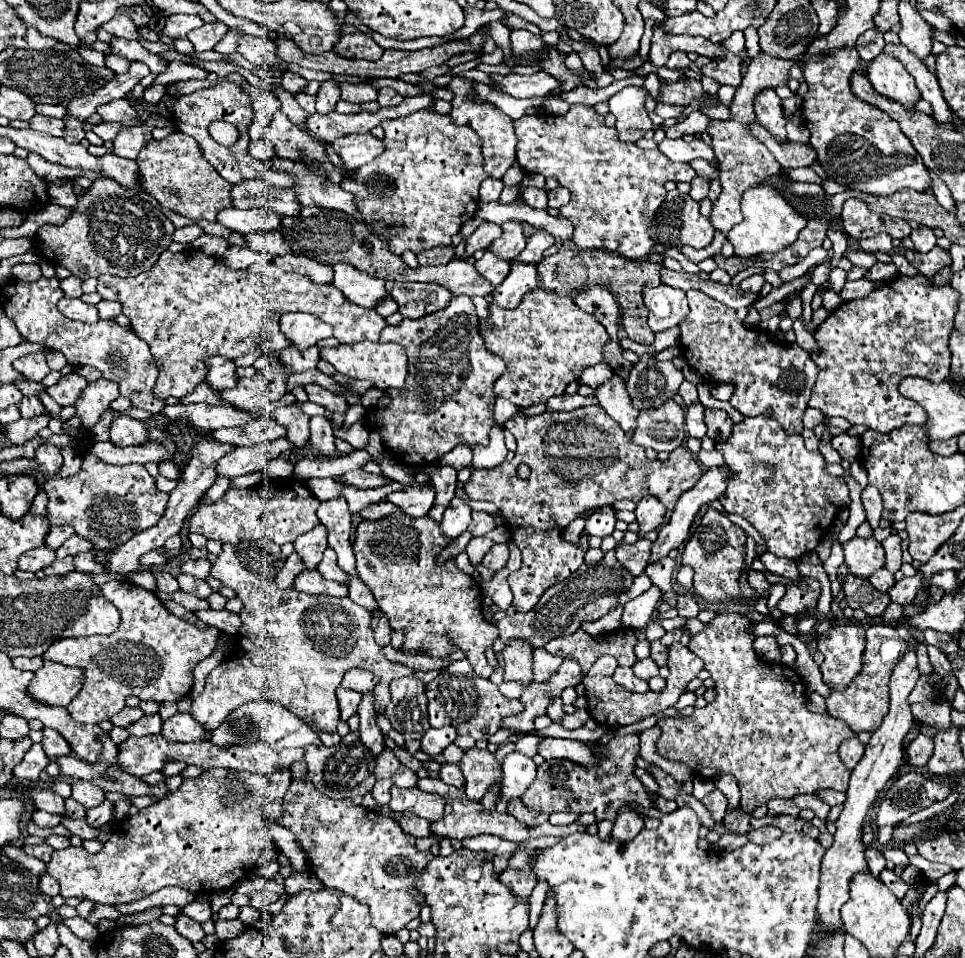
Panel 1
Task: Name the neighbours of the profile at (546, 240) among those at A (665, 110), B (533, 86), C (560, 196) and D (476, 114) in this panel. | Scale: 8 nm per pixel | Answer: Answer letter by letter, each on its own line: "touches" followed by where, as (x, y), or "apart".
A: apart
B: apart
C: apart
D: apart

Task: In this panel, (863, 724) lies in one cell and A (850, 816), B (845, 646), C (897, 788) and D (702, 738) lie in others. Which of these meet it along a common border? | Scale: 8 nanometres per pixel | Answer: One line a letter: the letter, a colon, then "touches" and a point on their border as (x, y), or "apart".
A: touches (889, 689)
B: touches (860, 667)
C: apart
D: touches (843, 720)

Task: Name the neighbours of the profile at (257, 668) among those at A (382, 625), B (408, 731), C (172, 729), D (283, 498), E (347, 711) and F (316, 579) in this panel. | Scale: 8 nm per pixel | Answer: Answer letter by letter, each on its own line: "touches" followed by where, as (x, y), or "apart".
A: touches (372, 631)
B: touches (390, 688)
C: touches (198, 722)
D: touches (252, 540)
E: touches (337, 702)
F: touches (318, 594)

